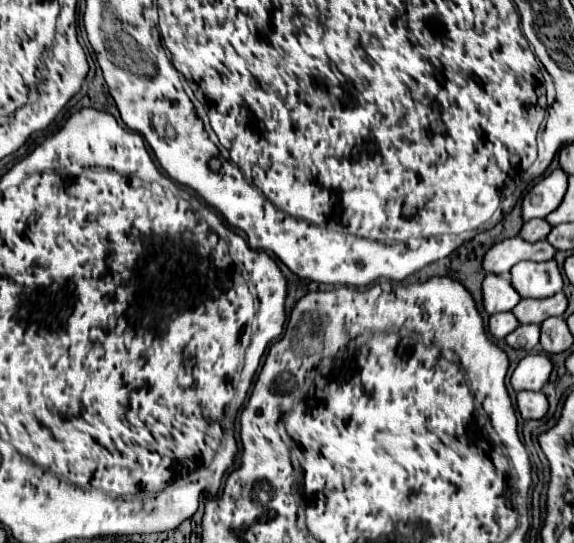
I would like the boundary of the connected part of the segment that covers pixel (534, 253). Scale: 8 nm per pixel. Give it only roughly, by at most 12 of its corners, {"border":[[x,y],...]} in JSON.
{"border":[[519,236],[493,244],[483,256],[485,272],[505,276],[517,262],[553,260],[547,240]]}

